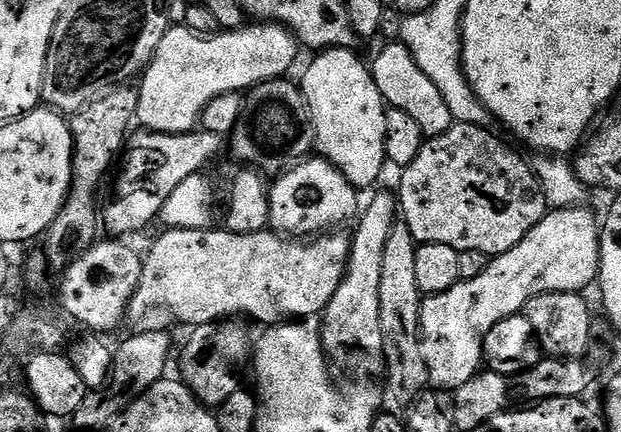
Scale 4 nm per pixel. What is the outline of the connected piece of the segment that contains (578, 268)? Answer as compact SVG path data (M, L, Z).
M572 206L566 210L550 209L543 220L539 220L539 224L535 224L535 228L531 228L531 232L527 232L527 236L523 236L523 240L519 240L519 244L515 244L515 248L511 248L507 252L496 255L488 264L487 268L483 268L483 272L479 272L479 276L475 276L475 280L462 280L457 282L451 289L442 294L430 294L421 303L421 351L423 352L423 360L427 364L427 372L429 373L429 381L435 387L441 390L452 392L459 389L463 384L467 384L467 380L471 380L471 376L475 376L482 369L485 360L485 341L487 340L487 332L491 332L491 328L495 328L495 324L499 324L499 320L507 320L512 314L519 314L524 311L527 300L531 300L540 294L550 294L551 292L581 292L598 281L601 272L601 232L599 229L599 218L592 209L582 206Z

